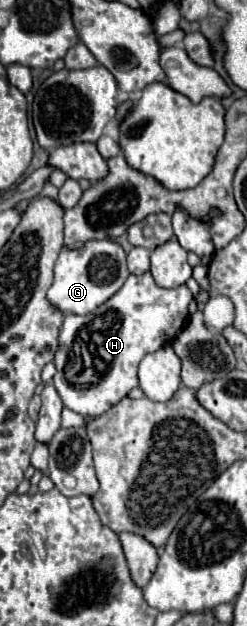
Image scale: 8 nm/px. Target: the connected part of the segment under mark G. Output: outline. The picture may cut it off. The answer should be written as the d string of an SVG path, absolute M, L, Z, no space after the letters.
M89 241L79 249L65 249L59 253L55 263L55 281L47 291L47 299L63 313L87 315L103 305L109 297L113 297L129 277L129 269L125 263L125 251L117 241Z

